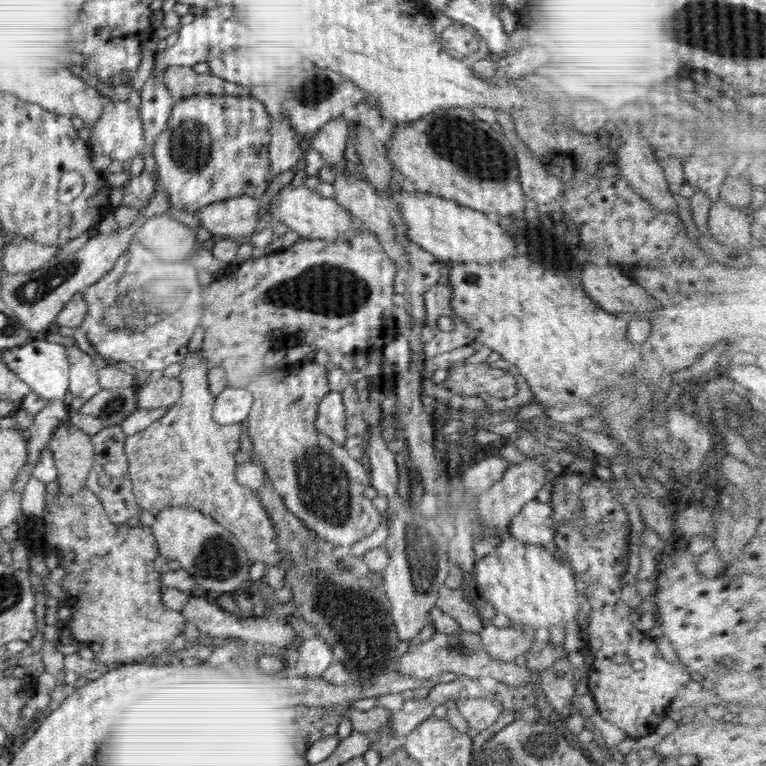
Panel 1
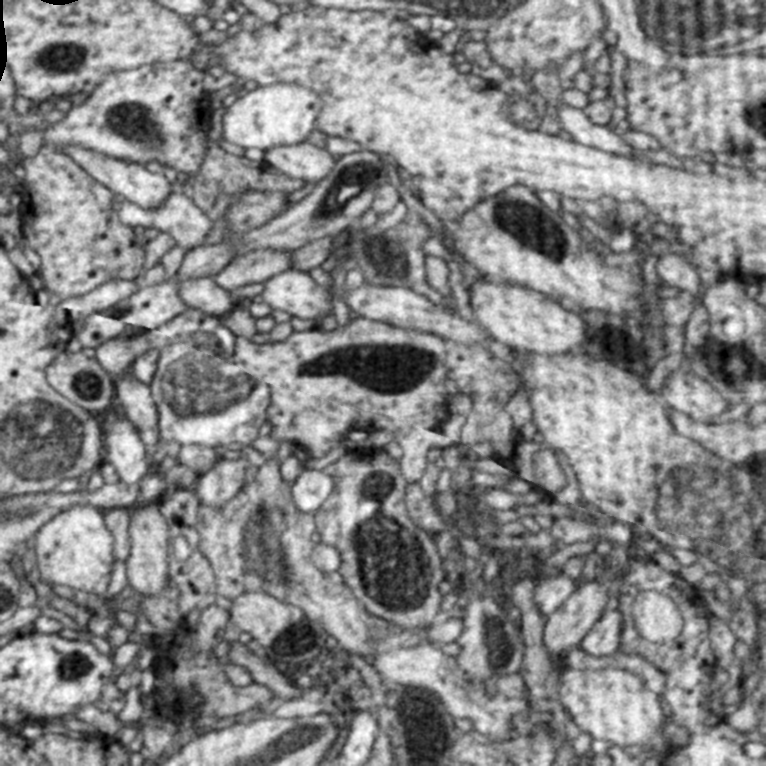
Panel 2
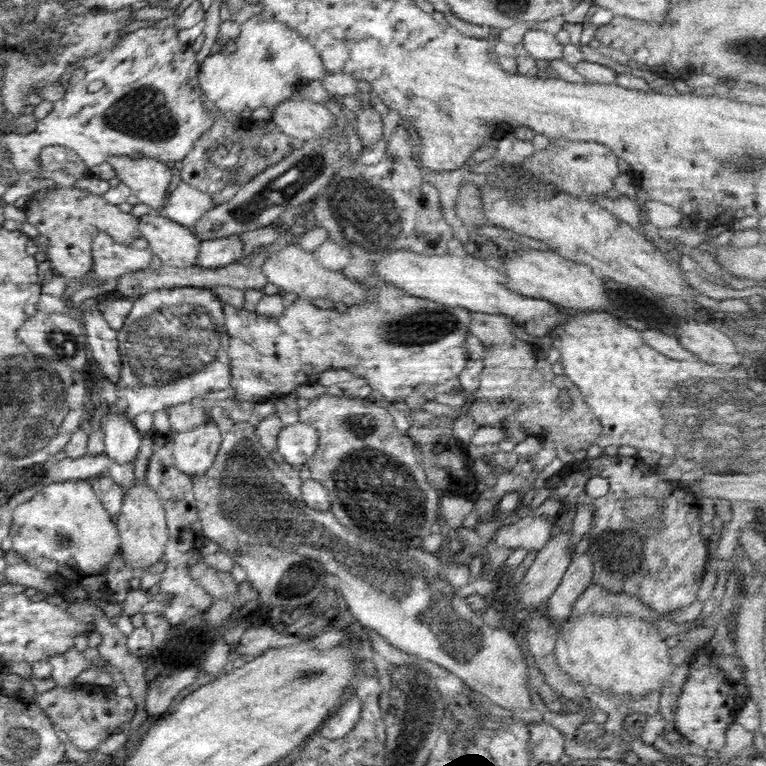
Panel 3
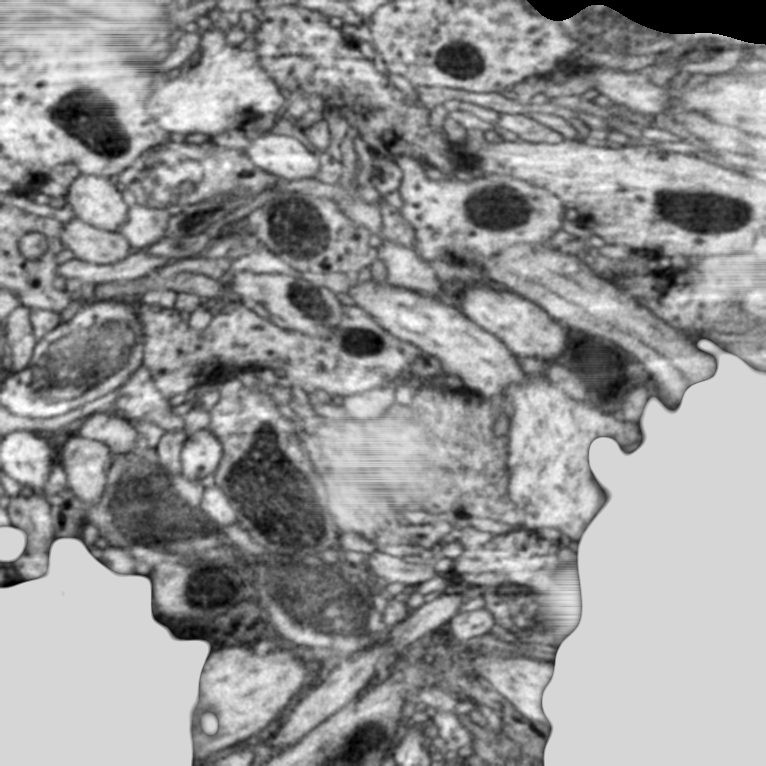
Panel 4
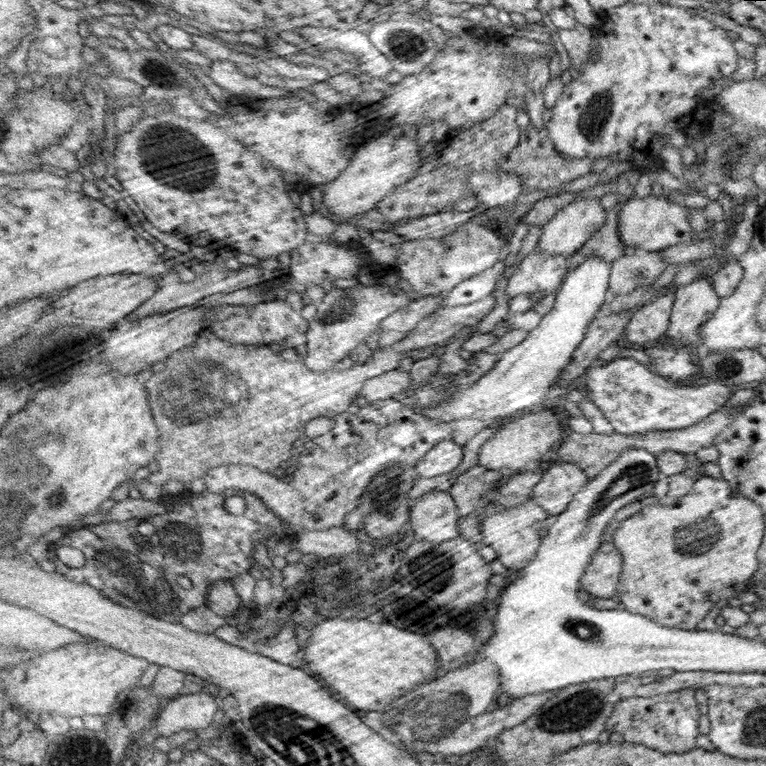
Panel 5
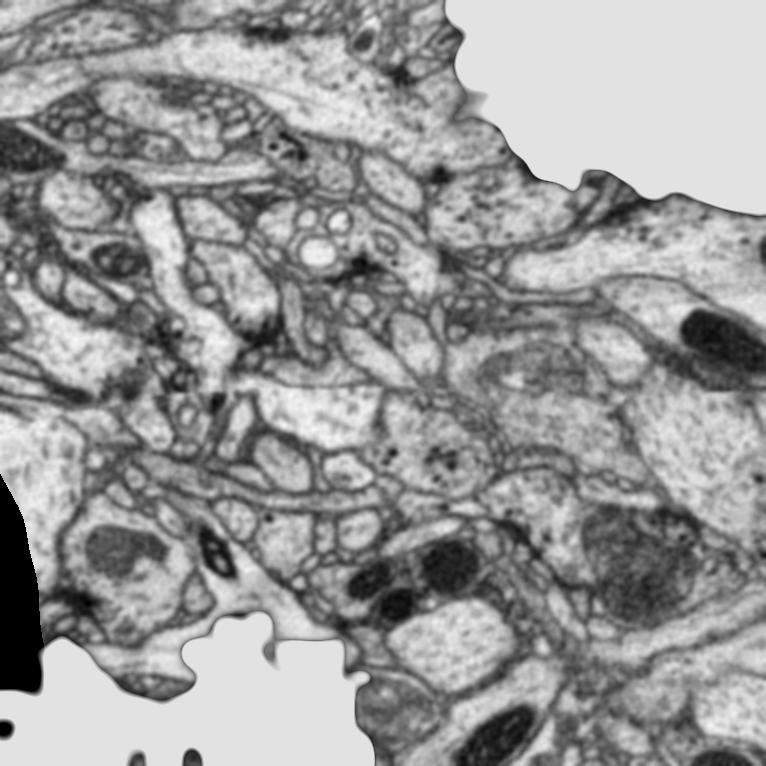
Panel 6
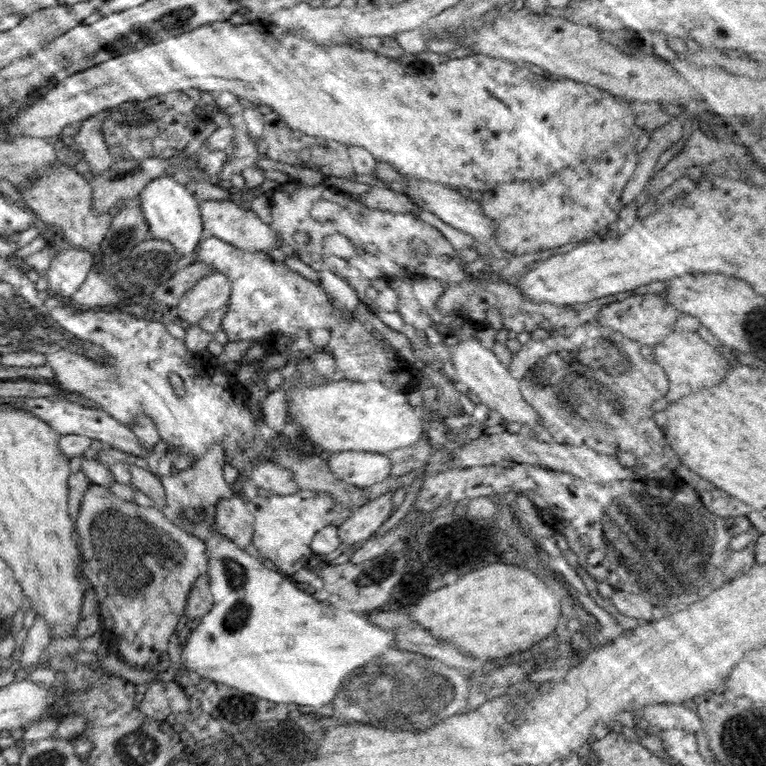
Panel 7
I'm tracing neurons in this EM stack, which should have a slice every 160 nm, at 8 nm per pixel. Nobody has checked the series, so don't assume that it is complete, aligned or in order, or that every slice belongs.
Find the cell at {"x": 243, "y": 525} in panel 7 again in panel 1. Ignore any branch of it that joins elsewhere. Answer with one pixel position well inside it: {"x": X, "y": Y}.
{"x": 160, "y": 394}

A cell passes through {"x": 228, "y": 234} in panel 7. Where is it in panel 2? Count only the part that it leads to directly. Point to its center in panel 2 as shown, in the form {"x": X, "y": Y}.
{"x": 148, "y": 190}

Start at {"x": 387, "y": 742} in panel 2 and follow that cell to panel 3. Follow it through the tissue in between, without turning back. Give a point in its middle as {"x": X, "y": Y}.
{"x": 364, "y": 747}

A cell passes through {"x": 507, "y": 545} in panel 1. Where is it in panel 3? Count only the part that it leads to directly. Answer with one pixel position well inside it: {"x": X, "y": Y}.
{"x": 623, "y": 656}

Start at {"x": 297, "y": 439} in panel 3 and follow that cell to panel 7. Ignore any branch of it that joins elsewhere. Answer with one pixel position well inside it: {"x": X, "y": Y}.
{"x": 363, "y": 469}

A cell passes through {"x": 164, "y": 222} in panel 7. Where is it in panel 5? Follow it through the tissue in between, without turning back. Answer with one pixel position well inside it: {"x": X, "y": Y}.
{"x": 526, "y": 371}

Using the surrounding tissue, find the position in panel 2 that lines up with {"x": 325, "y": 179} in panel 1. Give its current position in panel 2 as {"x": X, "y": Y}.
{"x": 367, "y": 258}

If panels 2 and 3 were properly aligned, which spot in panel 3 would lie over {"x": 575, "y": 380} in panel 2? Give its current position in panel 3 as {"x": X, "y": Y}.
{"x": 577, "y": 320}

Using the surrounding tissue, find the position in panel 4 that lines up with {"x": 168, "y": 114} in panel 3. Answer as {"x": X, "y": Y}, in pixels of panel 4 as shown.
{"x": 100, "y": 123}

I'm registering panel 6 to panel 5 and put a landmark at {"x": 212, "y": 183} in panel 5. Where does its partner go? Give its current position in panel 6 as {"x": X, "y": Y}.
{"x": 502, "y": 179}

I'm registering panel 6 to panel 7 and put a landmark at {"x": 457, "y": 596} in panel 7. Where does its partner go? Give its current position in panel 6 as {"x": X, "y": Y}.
{"x": 448, "y": 620}

